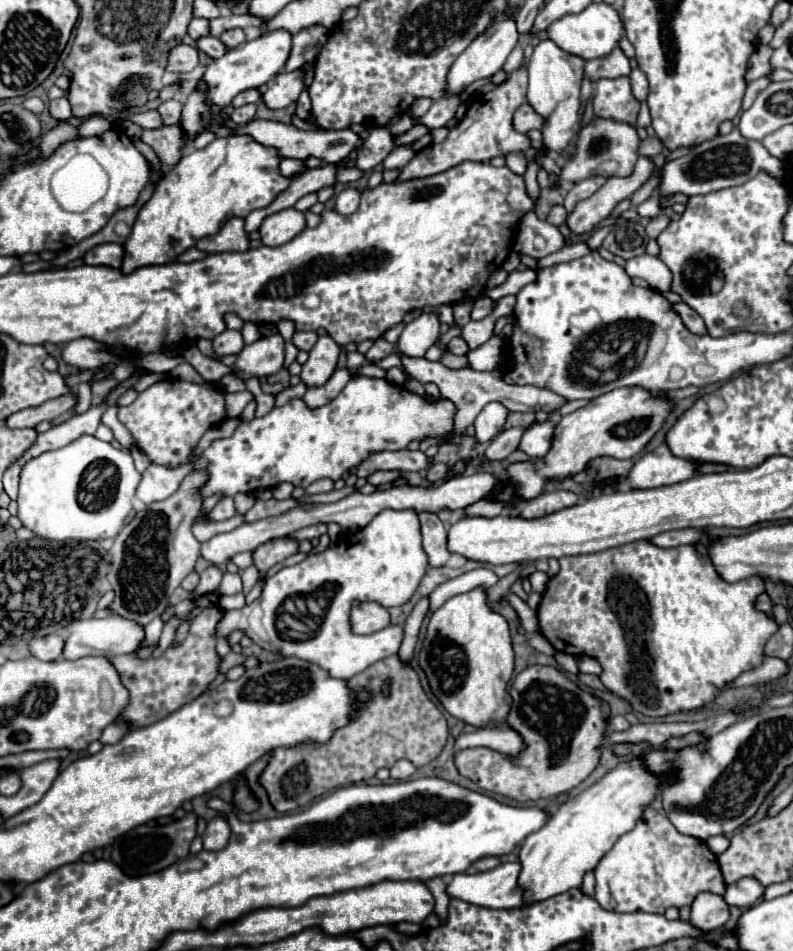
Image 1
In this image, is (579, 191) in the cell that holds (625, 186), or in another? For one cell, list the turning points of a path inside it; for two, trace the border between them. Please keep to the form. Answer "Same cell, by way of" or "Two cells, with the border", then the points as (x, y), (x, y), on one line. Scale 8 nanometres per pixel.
Two cells, with the border (568, 212), (571, 212), (579, 201), (592, 197), (593, 193), (596, 193), (606, 183), (606, 178)

